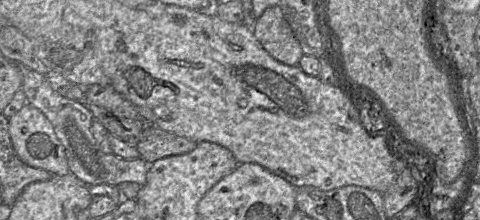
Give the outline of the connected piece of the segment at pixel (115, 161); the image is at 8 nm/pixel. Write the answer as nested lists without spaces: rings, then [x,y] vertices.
[[[18,65],[22,75],[21,90],[27,102],[41,111],[52,124],[55,134],[66,150],[69,171],[88,186],[108,184],[119,186],[125,182],[135,182],[143,186],[150,165],[142,158],[122,159],[115,154],[105,154],[99,148],[91,127],[94,121],[85,102],[70,100],[54,91],[45,75],[39,74],[24,65]]]

